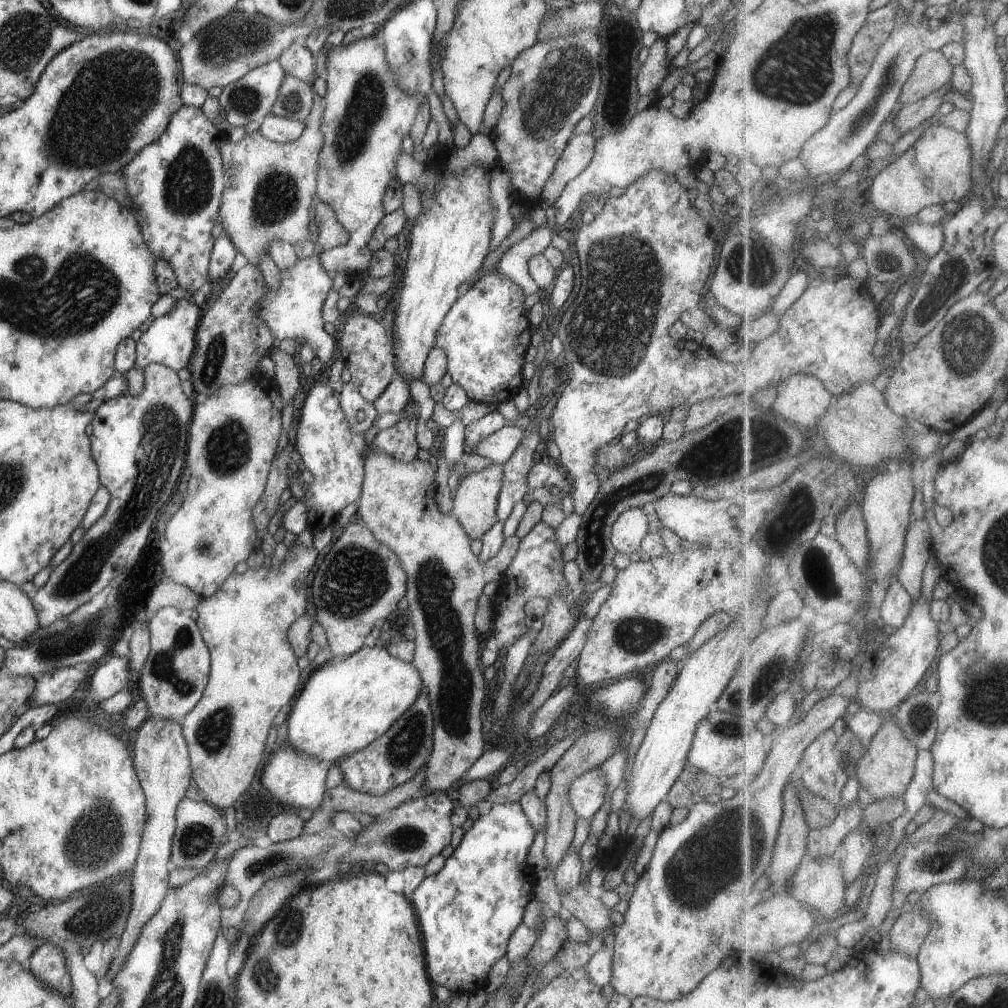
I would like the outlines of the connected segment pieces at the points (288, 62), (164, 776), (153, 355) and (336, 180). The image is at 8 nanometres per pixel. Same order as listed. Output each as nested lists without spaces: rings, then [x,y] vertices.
[[[302,42],[292,44],[278,59],[287,73],[299,80],[312,82],[315,76],[315,57],[304,47]]]
[[[149,717],[141,724],[134,740],[134,769],[136,770],[140,787],[145,793],[147,820],[141,839],[141,848],[134,869],[130,873],[131,880],[131,912],[127,919],[124,933],[120,936],[118,956],[111,962],[104,978],[112,983],[121,972],[126,958],[134,949],[144,926],[158,913],[162,902],[168,895],[169,872],[168,862],[171,859],[171,847],[175,836],[175,813],[178,804],[187,797],[188,787],[192,782],[192,768],[186,740],[181,724],[177,721]]]
[[[190,297],[179,299],[176,306],[165,316],[156,318],[150,328],[136,342],[136,361],[134,369],[143,370],[151,363],[159,363],[176,372],[191,364],[196,347],[196,330],[203,316],[203,307],[195,304]]]
[[[372,36],[370,38],[364,38],[352,43],[343,43],[333,45],[330,49],[326,51],[326,70],[328,71],[328,90],[326,96],[326,109],[324,112],[324,117],[322,118],[322,131],[323,131],[323,148],[321,151],[321,158],[319,161],[319,168],[317,173],[317,200],[329,205],[336,214],[338,222],[343,225],[343,228],[348,232],[350,239],[346,244],[333,247],[332,249],[327,249],[322,251],[318,255],[318,259],[322,269],[329,274],[334,274],[336,271],[342,271],[346,273],[347,278],[353,278],[356,274],[364,273],[367,274],[370,260],[372,259],[373,252],[368,249],[368,242],[376,229],[376,226],[380,223],[380,220],[385,216],[386,212],[383,208],[383,199],[386,188],[388,187],[388,182],[392,178],[397,177],[396,162],[399,155],[403,151],[402,142],[403,139],[409,135],[410,128],[414,123],[419,106],[426,99],[426,96],[416,94],[416,95],[406,95],[405,91],[402,91],[393,80],[393,75],[386,65],[386,58],[384,48],[379,47],[379,42],[377,41],[378,36]]]

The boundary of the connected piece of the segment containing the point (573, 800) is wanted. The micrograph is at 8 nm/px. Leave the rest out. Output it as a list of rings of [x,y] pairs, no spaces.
[[[596,766],[574,778],[574,782],[568,788],[568,800],[574,814],[578,820],[583,819],[589,824],[604,804],[607,793],[607,781],[601,767]]]

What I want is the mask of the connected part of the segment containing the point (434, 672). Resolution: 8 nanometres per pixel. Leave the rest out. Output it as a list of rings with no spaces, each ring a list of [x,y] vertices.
[[[374,447],[365,456],[365,480],[359,497],[357,515],[362,518],[370,533],[385,546],[388,546],[400,560],[408,576],[406,600],[408,612],[414,628],[415,652],[414,669],[418,672],[424,688],[428,690],[428,699],[433,715],[433,750],[430,760],[425,765],[423,794],[438,793],[456,788],[462,776],[478,761],[484,753],[484,736],[482,736],[482,706],[486,698],[488,682],[484,676],[484,667],[480,662],[483,639],[475,628],[475,615],[478,600],[483,594],[487,582],[496,581],[504,575],[514,560],[519,548],[518,536],[504,540],[500,552],[491,560],[480,562],[471,550],[471,540],[462,530],[462,526],[451,515],[444,515],[437,509],[435,479],[437,468],[428,461],[419,460],[403,462],[395,460],[384,450]]]

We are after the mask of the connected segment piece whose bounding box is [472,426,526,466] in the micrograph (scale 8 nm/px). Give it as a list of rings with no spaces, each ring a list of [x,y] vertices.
[[[504,426],[473,448],[472,454],[487,459],[490,463],[504,465],[524,440],[526,428]]]

